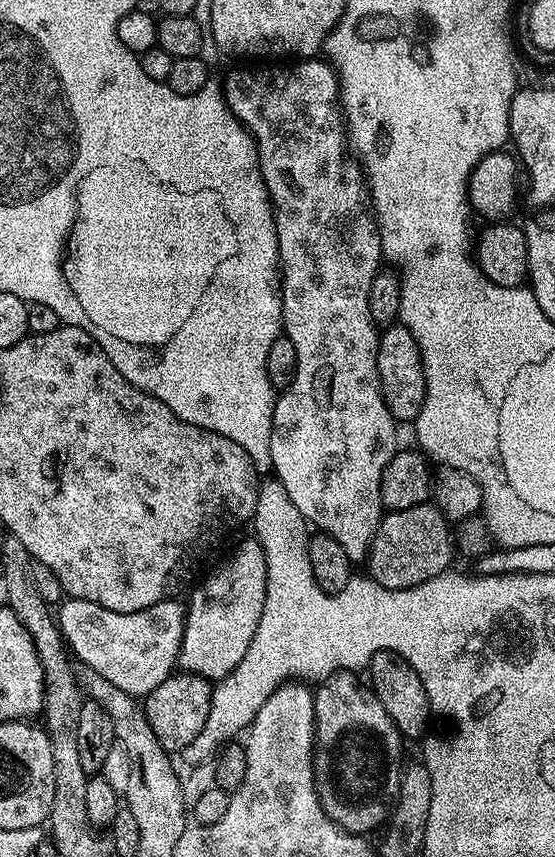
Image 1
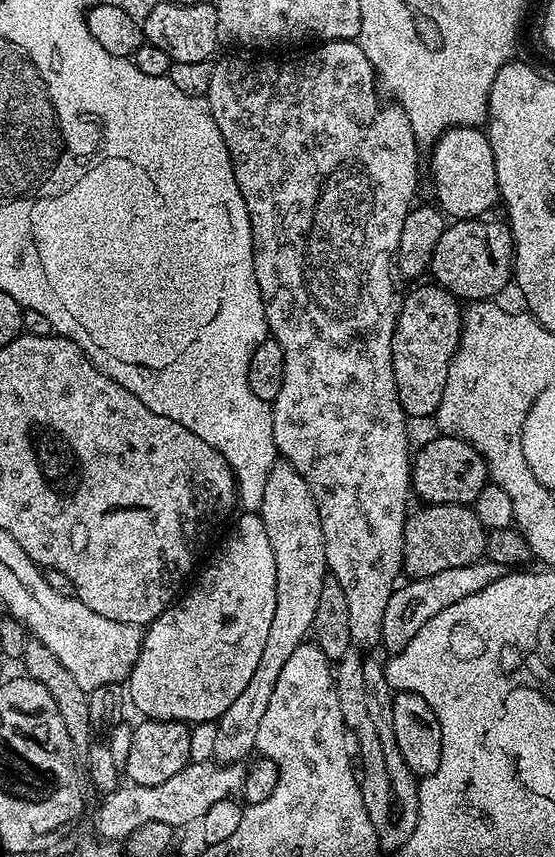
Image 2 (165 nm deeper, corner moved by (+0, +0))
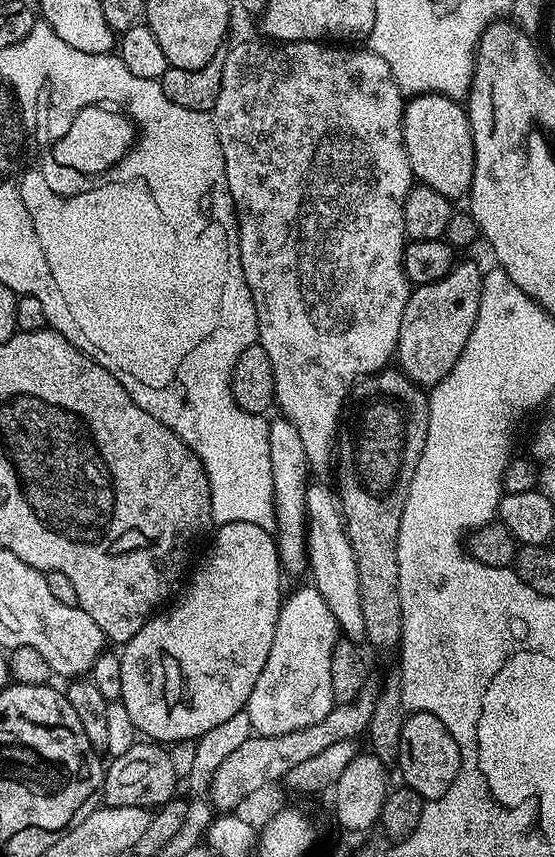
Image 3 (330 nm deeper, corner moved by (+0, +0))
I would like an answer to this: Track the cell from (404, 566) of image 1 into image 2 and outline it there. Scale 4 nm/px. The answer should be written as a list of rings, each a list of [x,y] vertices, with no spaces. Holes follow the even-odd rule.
[[[467,504],[420,506],[404,524],[403,575],[414,580],[430,578],[430,574],[439,574],[441,570],[454,570],[454,566],[470,566],[483,560],[488,550],[488,533],[489,529]]]

